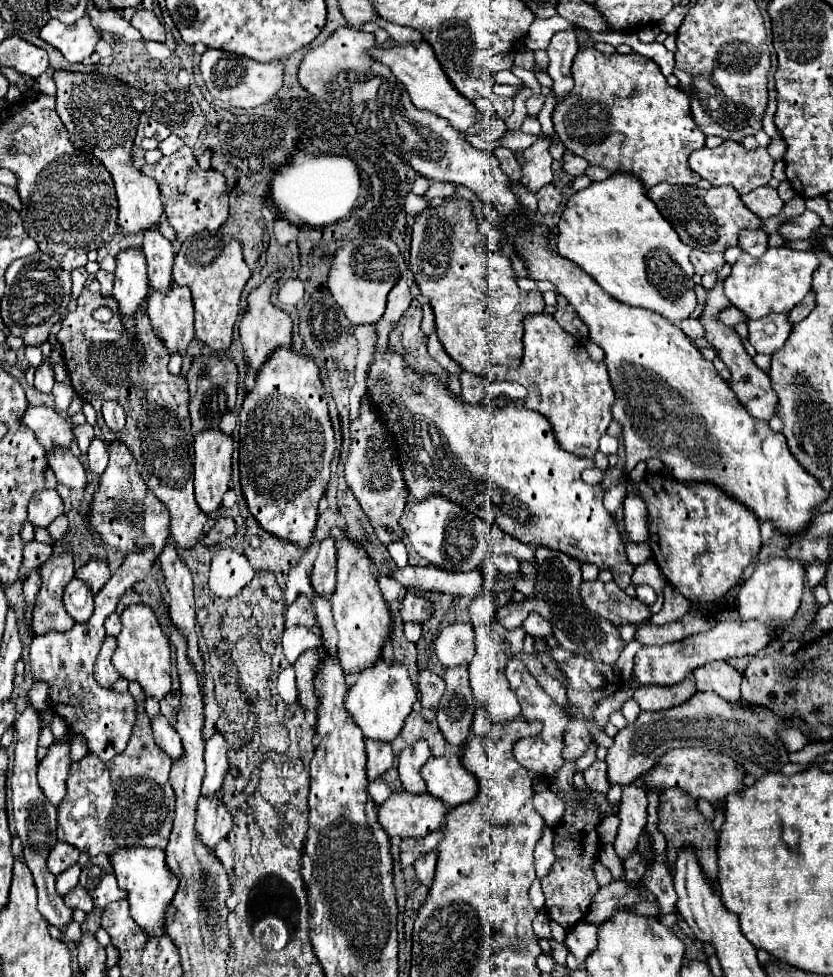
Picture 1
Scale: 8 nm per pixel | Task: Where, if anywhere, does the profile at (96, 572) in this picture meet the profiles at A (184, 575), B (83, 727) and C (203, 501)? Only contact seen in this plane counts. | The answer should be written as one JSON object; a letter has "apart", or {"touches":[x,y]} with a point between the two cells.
{"A":"apart","B":{"touches":[104,585]},"C":"apart"}

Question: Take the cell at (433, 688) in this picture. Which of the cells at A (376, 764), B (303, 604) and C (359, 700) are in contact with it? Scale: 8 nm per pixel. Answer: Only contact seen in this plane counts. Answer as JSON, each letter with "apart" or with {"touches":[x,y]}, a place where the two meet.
{"A":"apart","B":"apart","C":{"touches":[418,695]}}

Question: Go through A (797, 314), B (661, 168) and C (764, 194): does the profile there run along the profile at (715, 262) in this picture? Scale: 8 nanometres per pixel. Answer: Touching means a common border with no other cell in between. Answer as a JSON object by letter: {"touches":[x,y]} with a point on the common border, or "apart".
{"A":"apart","B":"apart","C":"apart"}

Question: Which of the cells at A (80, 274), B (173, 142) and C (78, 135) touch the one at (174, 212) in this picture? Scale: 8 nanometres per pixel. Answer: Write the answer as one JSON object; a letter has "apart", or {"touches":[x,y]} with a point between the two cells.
{"A":"apart","B":{"touches":[174,152]},"C":{"touches":[158,188]}}

